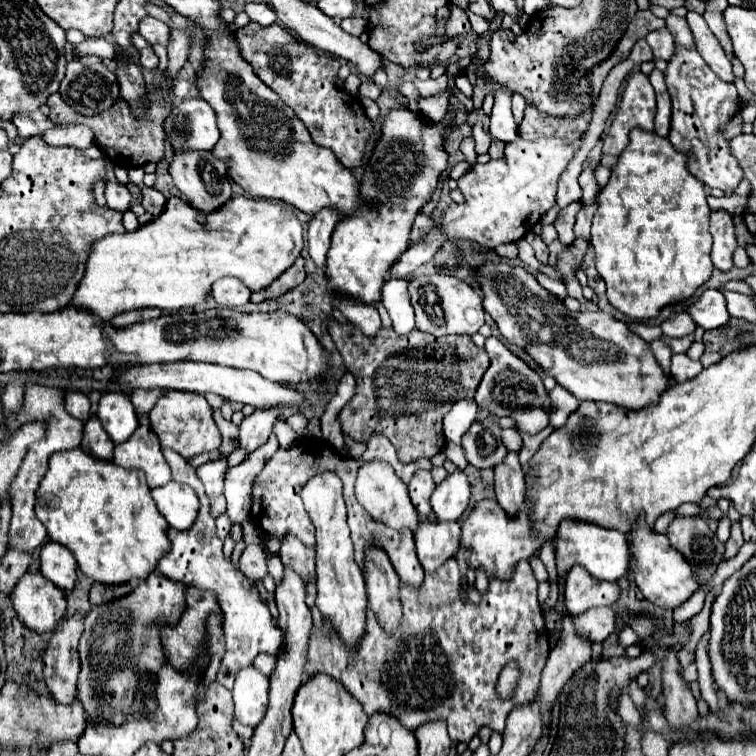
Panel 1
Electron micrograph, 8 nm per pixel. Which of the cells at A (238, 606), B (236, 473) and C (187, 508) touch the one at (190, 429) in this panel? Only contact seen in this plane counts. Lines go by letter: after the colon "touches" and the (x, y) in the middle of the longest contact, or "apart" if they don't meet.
A: touches (175, 451)
B: apart
C: apart

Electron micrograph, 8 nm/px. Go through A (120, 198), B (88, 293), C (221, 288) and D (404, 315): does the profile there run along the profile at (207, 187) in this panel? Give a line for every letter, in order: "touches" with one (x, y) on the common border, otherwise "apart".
A: apart
B: touches (208, 214)
C: apart
D: apart

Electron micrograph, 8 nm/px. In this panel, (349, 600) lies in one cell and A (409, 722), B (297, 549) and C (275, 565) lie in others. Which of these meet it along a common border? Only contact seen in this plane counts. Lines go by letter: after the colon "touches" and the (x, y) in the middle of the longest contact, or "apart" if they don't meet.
A: touches (339, 633)
B: touches (315, 561)
C: apart

